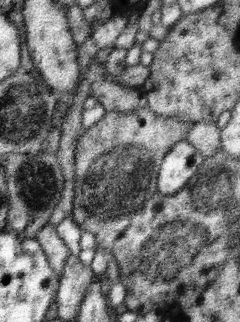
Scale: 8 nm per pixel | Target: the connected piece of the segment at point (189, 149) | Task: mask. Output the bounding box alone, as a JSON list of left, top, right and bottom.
[157,139,205,194]

